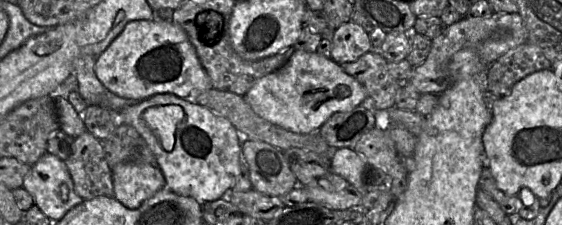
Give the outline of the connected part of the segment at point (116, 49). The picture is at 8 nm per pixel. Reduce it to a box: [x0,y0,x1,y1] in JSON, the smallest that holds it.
[95,21,212,101]

